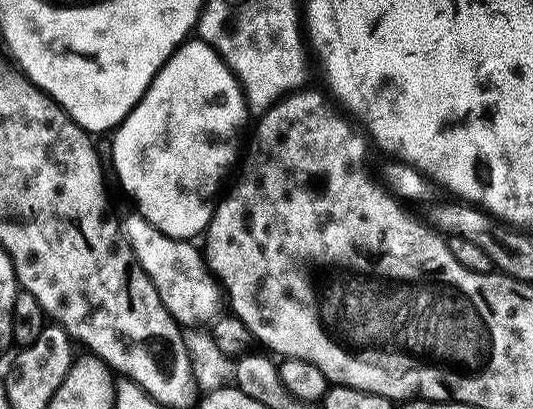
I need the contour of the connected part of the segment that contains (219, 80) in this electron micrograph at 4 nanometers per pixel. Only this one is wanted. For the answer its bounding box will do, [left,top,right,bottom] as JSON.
[111,39,249,240]

